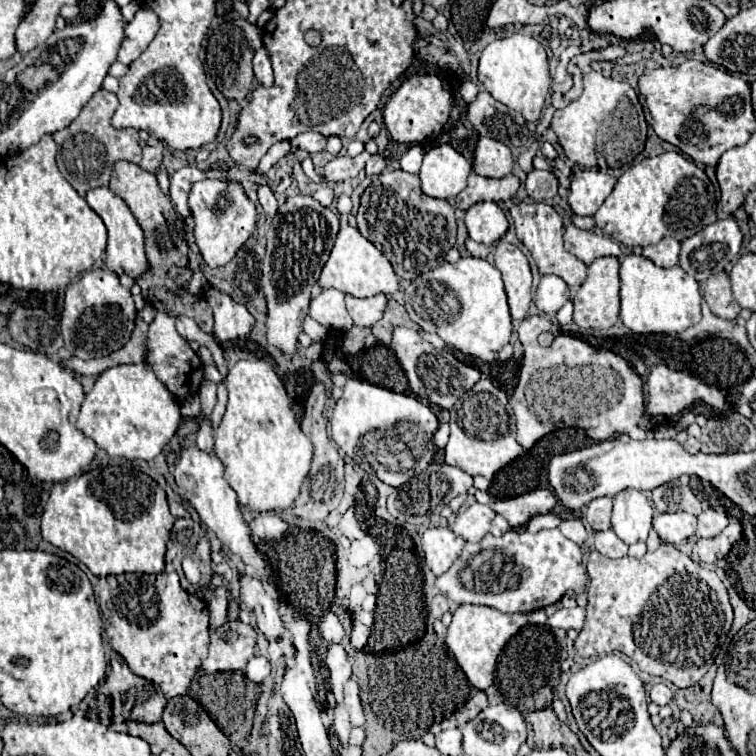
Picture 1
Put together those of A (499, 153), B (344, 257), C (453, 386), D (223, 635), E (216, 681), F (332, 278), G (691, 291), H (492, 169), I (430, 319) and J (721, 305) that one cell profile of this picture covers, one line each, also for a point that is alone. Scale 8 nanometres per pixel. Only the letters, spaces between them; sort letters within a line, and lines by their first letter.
A H
B F
C
D
E
G
I
J

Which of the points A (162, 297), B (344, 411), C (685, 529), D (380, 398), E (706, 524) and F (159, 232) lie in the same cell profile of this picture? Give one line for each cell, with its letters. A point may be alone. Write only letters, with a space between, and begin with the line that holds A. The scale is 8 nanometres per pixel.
A F
B D
C
E

